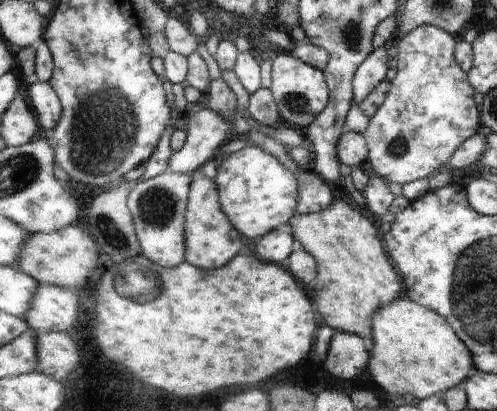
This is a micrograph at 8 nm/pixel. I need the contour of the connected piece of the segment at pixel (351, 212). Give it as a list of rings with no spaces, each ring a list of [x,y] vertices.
[[[334,199],[326,210],[295,214],[289,223],[294,228],[294,241],[300,242],[302,248],[316,260],[317,274],[311,287],[323,323],[336,331],[356,334],[370,340],[373,335],[373,316],[386,304],[393,303],[400,294],[398,274],[390,264],[388,256],[384,254],[382,240],[378,238],[378,232],[372,222],[358,210],[350,208],[346,202]]]

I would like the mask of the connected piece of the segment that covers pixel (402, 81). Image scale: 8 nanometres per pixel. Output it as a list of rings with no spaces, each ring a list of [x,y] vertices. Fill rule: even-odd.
[[[431,25],[418,26],[404,34],[398,43],[398,72],[396,78],[389,82],[389,92],[384,103],[370,118],[368,128],[361,133],[366,140],[368,156],[365,167],[374,176],[380,176],[390,184],[408,184],[410,182],[430,177],[434,170],[440,170],[444,162],[449,162],[466,140],[476,132],[480,124],[481,112],[474,102],[474,89],[469,84],[469,76],[456,60],[457,37]]]

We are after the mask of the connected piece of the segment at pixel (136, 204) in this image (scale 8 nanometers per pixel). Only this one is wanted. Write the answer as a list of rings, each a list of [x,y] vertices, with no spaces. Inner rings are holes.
[[[165,173],[139,182],[132,190],[129,206],[132,210],[143,255],[163,267],[180,267],[187,261],[187,214],[194,178],[191,174]]]

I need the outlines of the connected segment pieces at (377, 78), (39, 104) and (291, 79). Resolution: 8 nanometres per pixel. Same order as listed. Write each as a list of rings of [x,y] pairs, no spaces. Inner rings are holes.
[[[385,46],[373,50],[373,54],[358,68],[354,76],[354,104],[362,104],[386,80],[388,72]]]
[[[38,82],[29,92],[31,103],[41,117],[42,127],[51,134],[58,128],[63,116],[63,103],[51,82]]]
[[[286,51],[279,53],[272,61],[270,91],[276,102],[281,122],[290,122],[300,128],[310,127],[310,124],[329,105],[329,88],[328,82],[325,81],[325,74],[320,69],[298,60],[297,57],[286,54]]]

